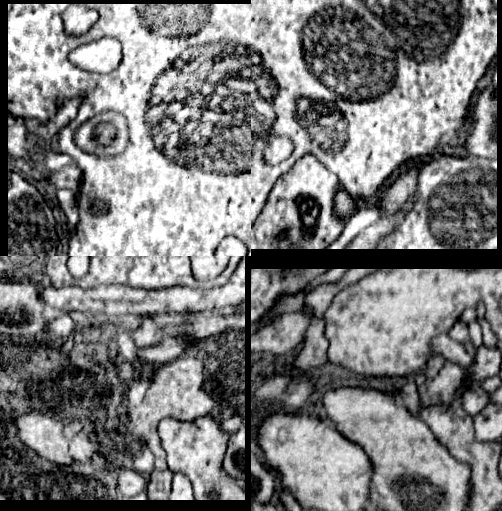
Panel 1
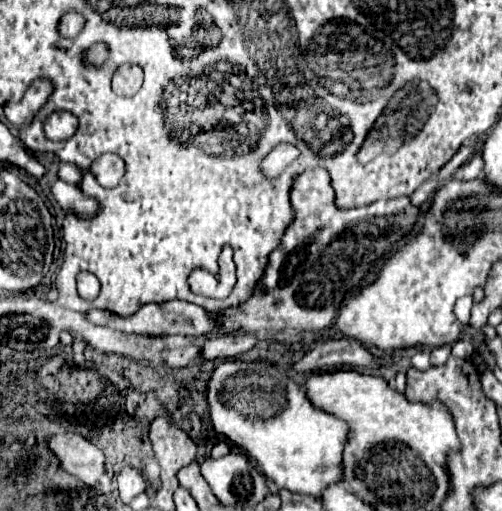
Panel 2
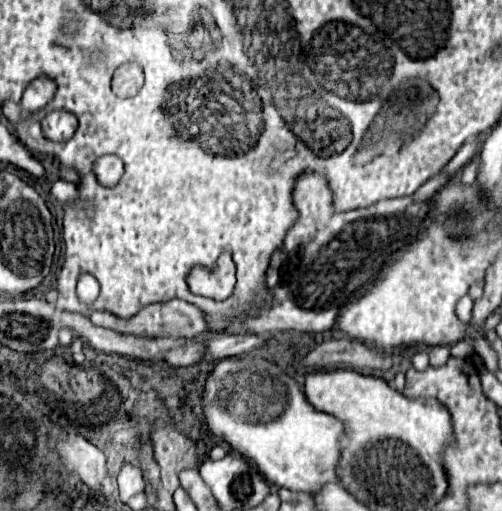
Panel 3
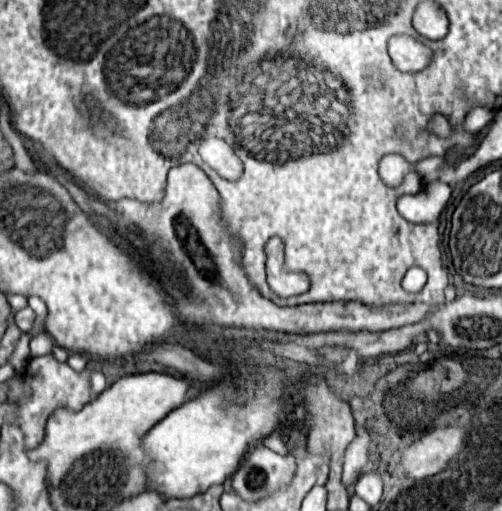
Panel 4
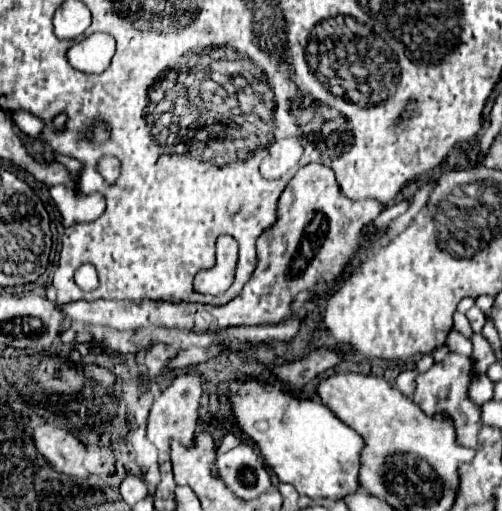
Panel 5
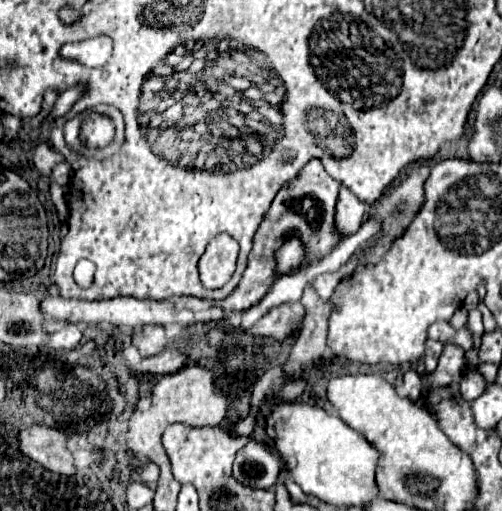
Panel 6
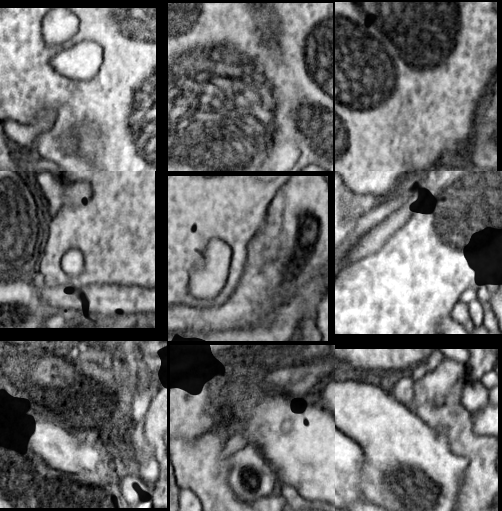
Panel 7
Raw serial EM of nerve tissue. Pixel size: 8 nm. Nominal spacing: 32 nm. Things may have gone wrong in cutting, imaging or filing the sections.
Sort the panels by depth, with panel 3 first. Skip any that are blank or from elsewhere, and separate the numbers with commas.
3, 2, 4, 5, 7, 1, 6

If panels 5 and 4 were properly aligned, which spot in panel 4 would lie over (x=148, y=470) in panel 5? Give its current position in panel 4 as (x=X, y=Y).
(x=353, y=470)

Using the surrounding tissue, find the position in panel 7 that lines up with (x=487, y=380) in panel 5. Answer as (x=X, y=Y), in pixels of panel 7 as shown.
(x=483, y=387)

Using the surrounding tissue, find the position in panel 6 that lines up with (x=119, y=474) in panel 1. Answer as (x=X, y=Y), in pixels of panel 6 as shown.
(x=125, y=485)

